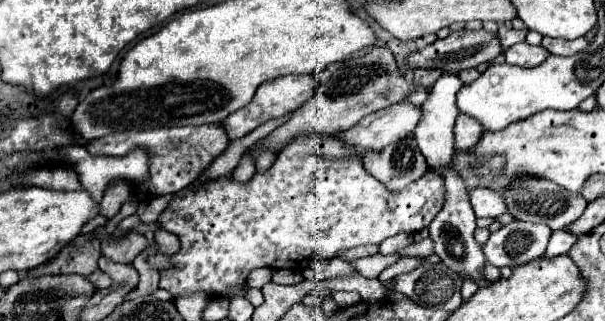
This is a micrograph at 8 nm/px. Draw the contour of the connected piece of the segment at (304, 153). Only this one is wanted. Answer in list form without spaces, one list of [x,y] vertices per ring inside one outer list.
[[[305,133],[305,135],[299,135],[295,137],[293,141],[289,141],[281,151],[279,155],[275,157],[273,165],[265,171],[265,173],[255,173],[247,183],[239,183],[237,179],[233,177],[221,177],[221,179],[211,179],[211,181],[197,181],[195,185],[179,191],[173,201],[169,201],[169,205],[165,207],[165,211],[159,215],[157,223],[161,229],[169,231],[169,233],[175,233],[181,241],[181,249],[171,257],[171,267],[169,269],[163,269],[161,271],[161,281],[159,281],[159,287],[161,289],[167,289],[171,295],[175,297],[181,297],[181,295],[191,295],[191,293],[197,293],[197,291],[203,291],[211,297],[221,297],[225,291],[229,289],[235,289],[235,287],[241,287],[245,285],[249,273],[253,269],[259,269],[259,267],[269,267],[269,269],[299,269],[303,271],[309,263],[305,261],[315,261],[313,257],[321,257],[321,259],[333,259],[337,257],[339,251],[343,249],[351,249],[351,247],[359,247],[359,245],[367,245],[367,243],[375,243],[379,245],[381,241],[385,241],[387,237],[393,237],[401,231],[405,233],[415,233],[415,231],[421,231],[425,227],[429,227],[429,223],[433,221],[433,217],[441,211],[441,207],[445,205],[445,183],[443,183],[443,177],[435,171],[427,171],[421,179],[417,179],[415,183],[411,183],[409,187],[401,189],[399,193],[393,193],[389,191],[385,185],[381,185],[373,175],[369,175],[363,167],[363,161],[361,161],[361,155],[359,151],[353,147],[353,145],[347,145],[339,139],[339,135],[317,135],[317,133]]]

